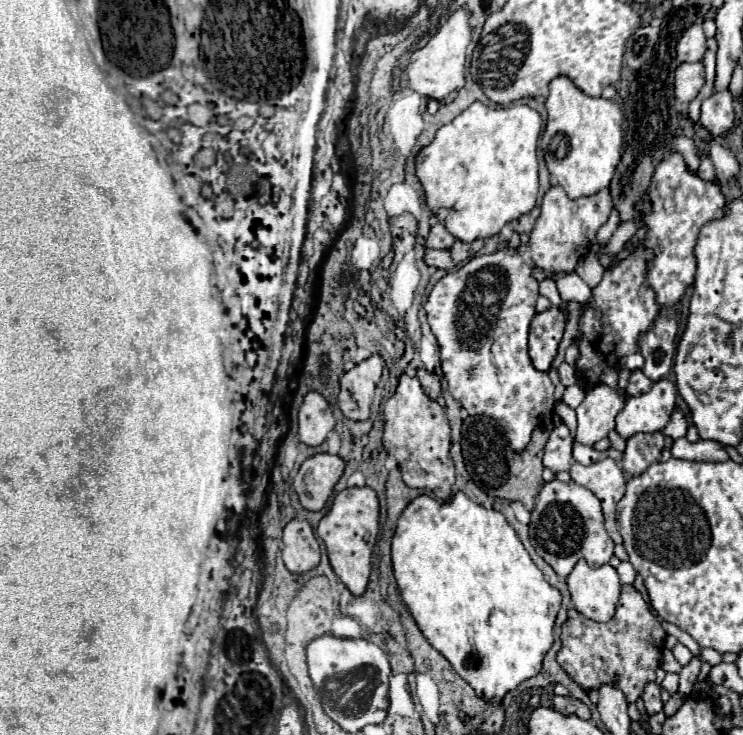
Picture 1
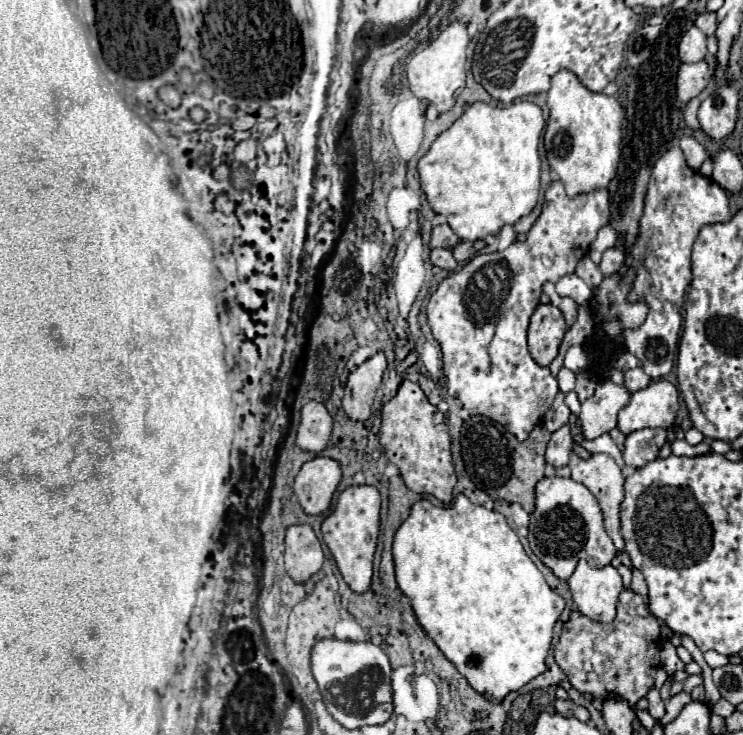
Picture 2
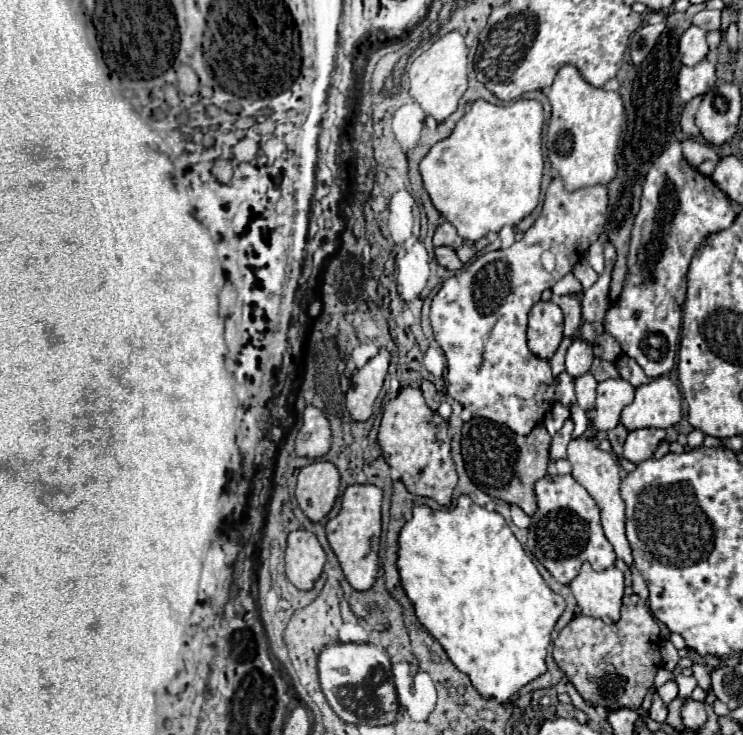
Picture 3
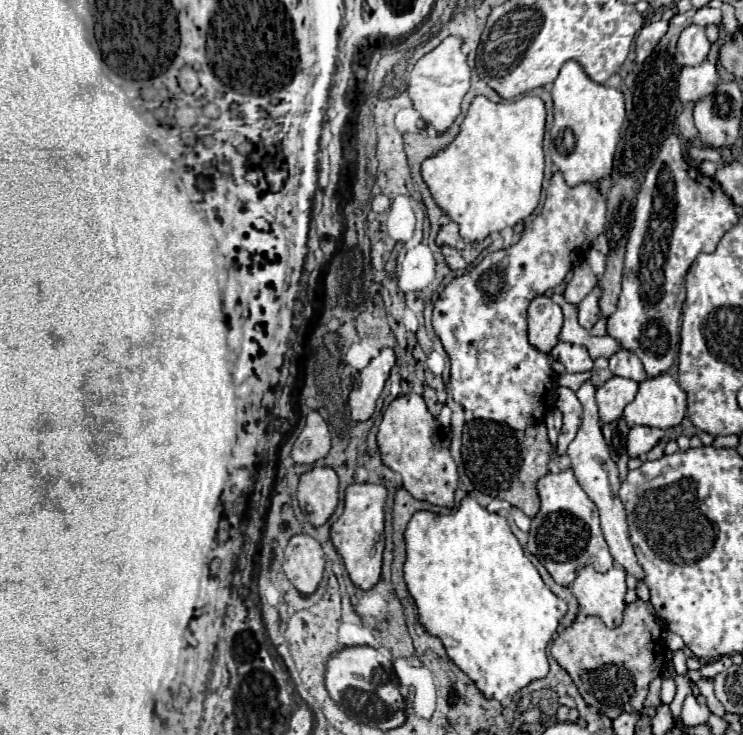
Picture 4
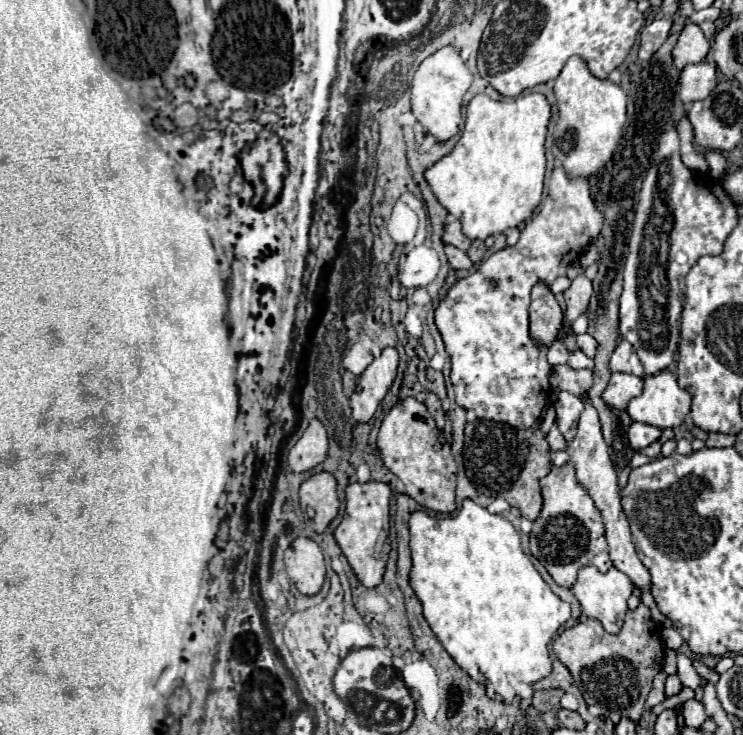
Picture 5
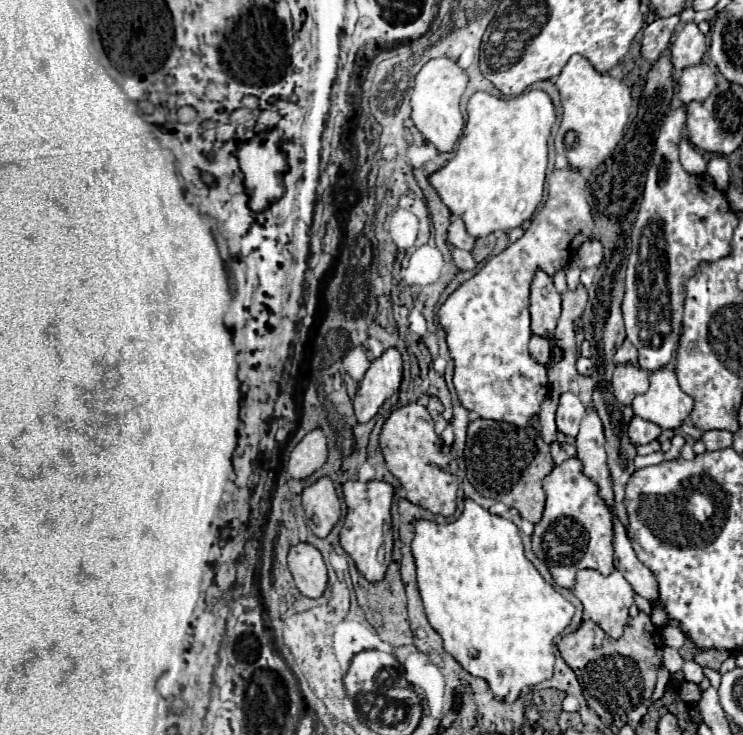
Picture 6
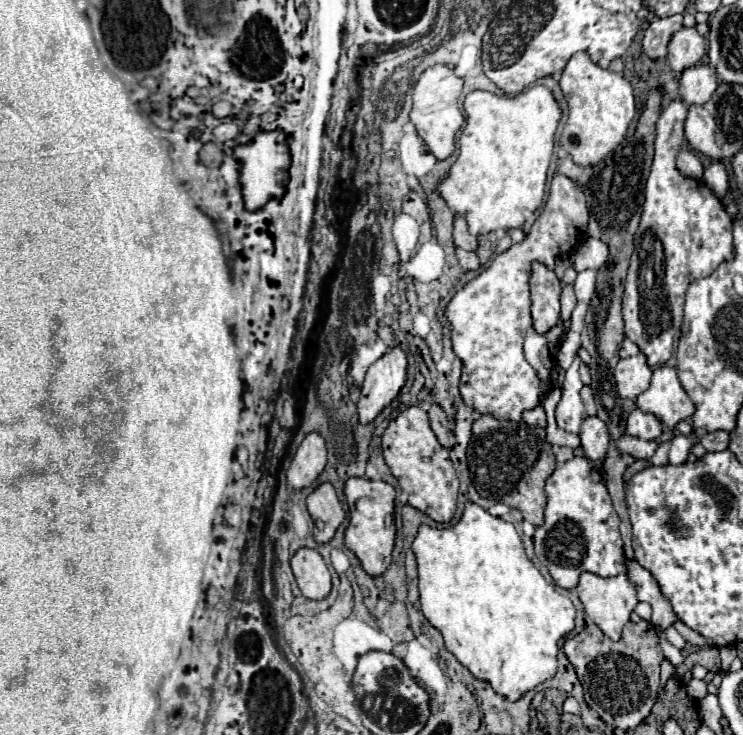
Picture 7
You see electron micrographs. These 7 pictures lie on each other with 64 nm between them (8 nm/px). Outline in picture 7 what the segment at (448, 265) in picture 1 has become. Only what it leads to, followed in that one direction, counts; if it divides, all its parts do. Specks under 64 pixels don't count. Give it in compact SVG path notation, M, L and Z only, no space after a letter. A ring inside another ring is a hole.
M456 248L456 258L458 258L458 262L460 262L464 272L480 268L480 260L478 260L476 252L468 252L468 250L462 250L462 248Z

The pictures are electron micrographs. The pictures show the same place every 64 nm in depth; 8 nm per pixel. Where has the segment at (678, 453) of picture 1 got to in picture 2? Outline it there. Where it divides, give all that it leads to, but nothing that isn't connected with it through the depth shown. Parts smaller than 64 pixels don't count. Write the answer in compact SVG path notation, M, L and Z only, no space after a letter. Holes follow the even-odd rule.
M674 440L672 442L672 454L676 456L702 456L704 452L710 452L710 444L700 442L696 446L690 446L686 440Z

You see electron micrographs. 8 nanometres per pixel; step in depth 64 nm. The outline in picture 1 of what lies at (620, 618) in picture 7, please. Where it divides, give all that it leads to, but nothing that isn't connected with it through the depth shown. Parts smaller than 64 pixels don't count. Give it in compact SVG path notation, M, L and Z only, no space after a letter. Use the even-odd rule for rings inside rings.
M578 560L566 584L580 614L596 622L608 622L614 616L620 598L620 582L610 564L590 568L584 560Z

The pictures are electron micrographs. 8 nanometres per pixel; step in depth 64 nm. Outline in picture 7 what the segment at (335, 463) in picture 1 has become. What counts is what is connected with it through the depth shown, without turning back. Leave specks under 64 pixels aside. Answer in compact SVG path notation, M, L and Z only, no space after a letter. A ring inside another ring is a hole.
M330 482L320 484L308 498L306 498L308 512L314 520L314 538L316 542L328 542L338 526L342 524L346 512L340 506L340 500L334 492L334 486Z

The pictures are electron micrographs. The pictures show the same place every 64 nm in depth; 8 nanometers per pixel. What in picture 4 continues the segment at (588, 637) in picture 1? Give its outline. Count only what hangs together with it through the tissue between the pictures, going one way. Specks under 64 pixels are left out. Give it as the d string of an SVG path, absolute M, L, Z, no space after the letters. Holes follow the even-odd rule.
M636 598L624 608L624 620L616 628L608 628L600 618L578 618L568 626L550 648L554 660L570 674L584 702L604 712L610 718L622 712L638 714L648 694L648 684L664 672L664 644L660 626L656 624L650 606Z

